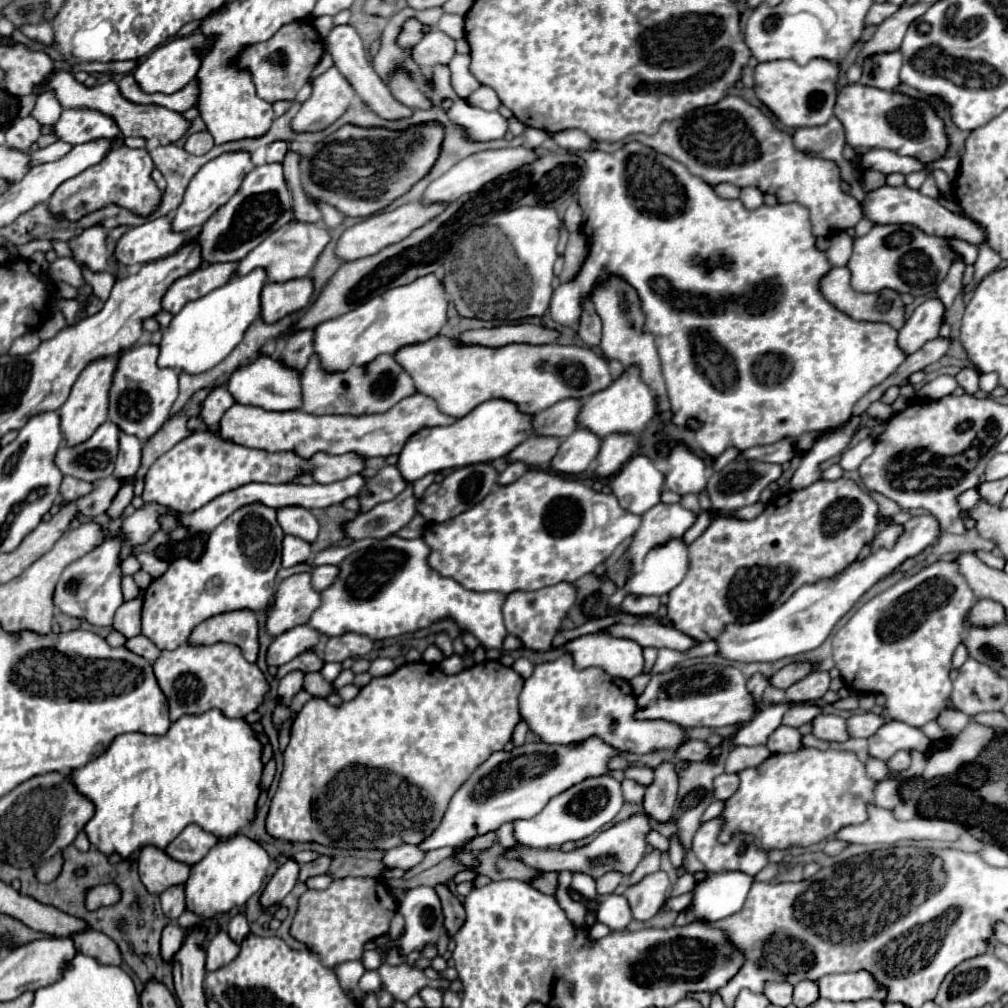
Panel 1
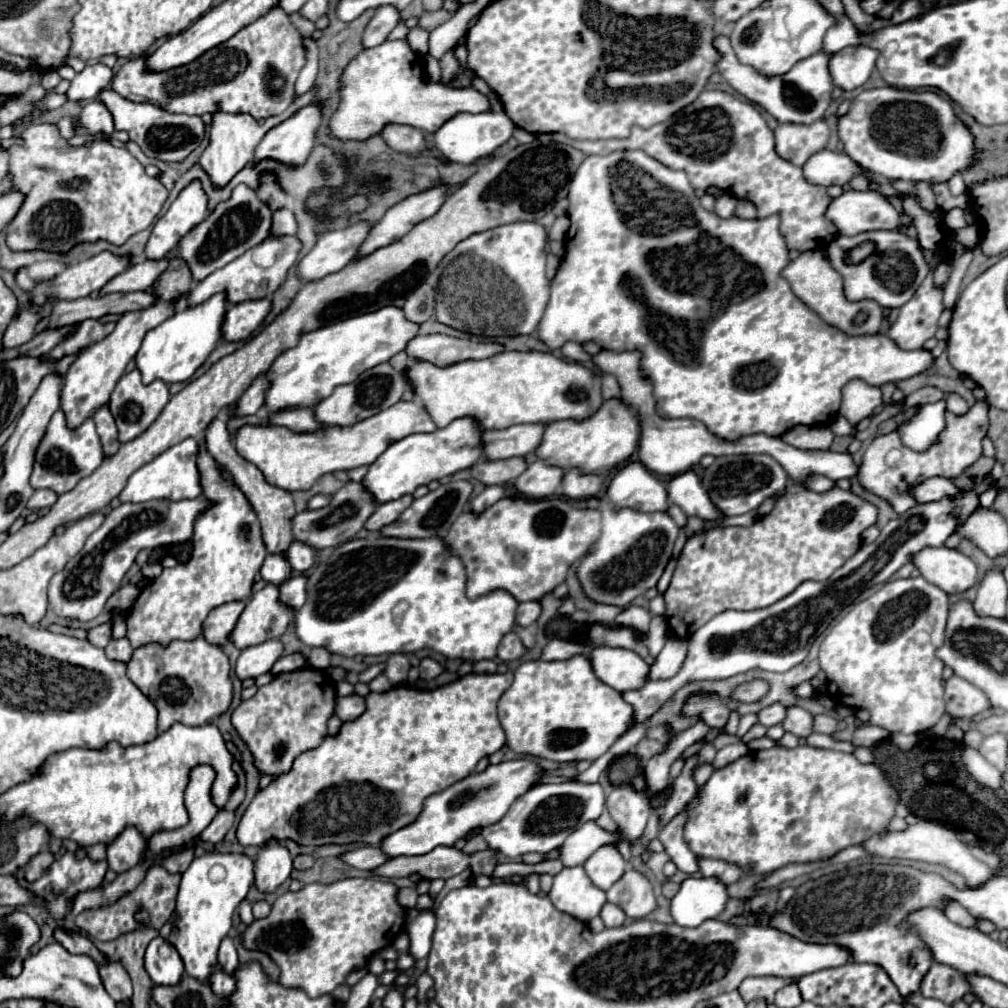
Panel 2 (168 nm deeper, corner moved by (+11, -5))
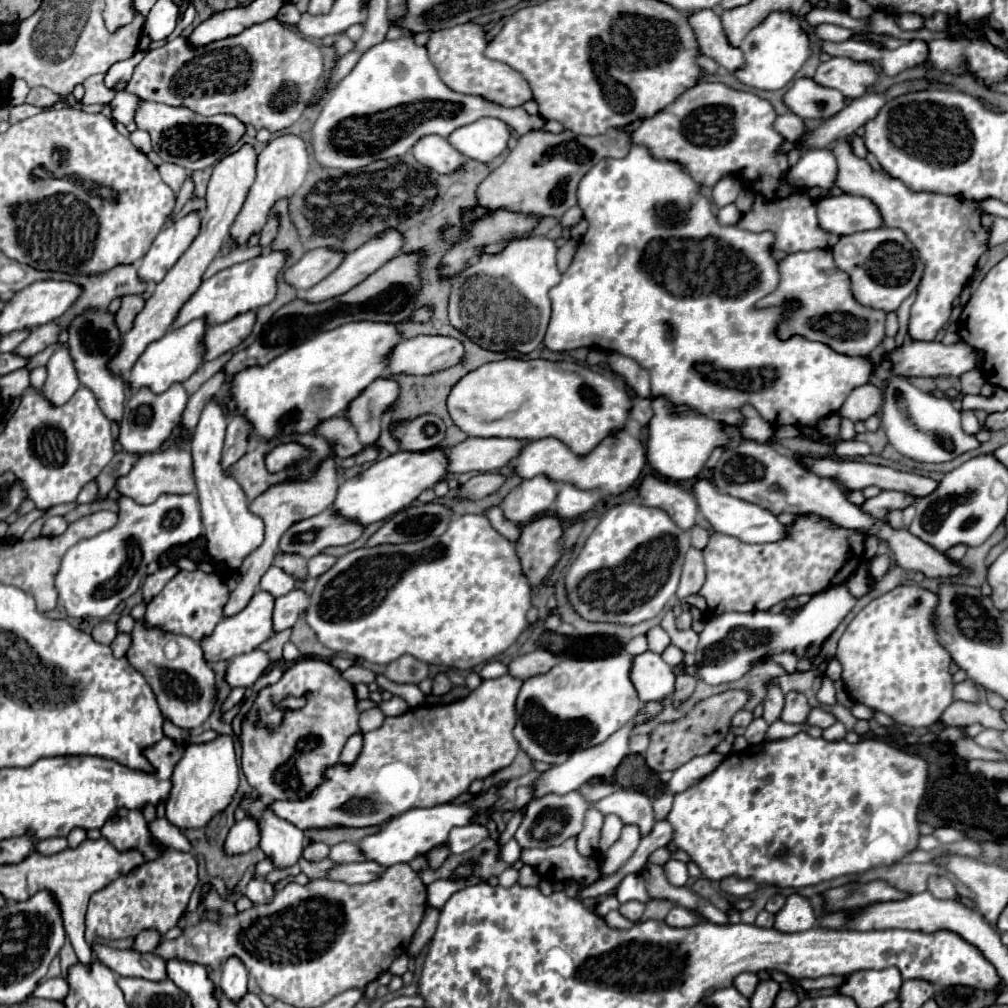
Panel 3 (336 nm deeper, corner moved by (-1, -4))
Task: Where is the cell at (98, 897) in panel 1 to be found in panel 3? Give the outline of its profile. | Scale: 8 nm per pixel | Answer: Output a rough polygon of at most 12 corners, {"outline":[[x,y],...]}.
{"outline":[[231,736],[189,744],[173,768],[167,820],[203,828],[233,798]]}

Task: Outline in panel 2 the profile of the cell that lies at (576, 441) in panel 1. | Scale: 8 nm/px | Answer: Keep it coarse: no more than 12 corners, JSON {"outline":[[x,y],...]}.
{"outline":[[541,459],[515,481],[527,499],[559,491],[565,469]]}

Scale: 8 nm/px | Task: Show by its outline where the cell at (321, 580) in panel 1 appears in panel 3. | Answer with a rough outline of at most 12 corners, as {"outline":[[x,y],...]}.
{"outline":[[297,588],[277,598],[273,632],[297,622],[309,596]]}

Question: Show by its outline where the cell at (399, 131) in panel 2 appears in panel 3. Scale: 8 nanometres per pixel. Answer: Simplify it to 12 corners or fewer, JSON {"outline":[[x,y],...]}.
{"outline":[[421,138],[411,152],[437,174],[467,162],[447,138]]}

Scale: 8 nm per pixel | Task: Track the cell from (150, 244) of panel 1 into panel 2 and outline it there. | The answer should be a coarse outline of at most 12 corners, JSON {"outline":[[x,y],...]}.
{"outline":[[101,251],[69,265],[29,295],[81,299],[133,265],[133,255]]}

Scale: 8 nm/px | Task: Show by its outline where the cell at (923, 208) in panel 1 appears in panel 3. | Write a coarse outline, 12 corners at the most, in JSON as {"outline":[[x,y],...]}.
{"outline":[[851,194],[817,204],[819,226],[845,236],[883,226],[877,206]]}

